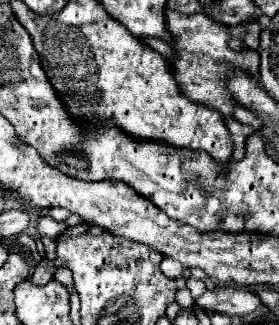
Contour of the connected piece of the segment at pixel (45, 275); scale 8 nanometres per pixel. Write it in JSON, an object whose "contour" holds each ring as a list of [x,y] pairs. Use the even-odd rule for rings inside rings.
{"contour":[[[42,260],[38,266],[36,266],[36,270],[34,270],[34,274],[32,274],[32,282],[34,284],[46,284],[46,282],[50,282],[52,278],[54,278],[54,274],[56,274],[56,264],[52,264],[52,262],[48,262],[48,260]]]}

